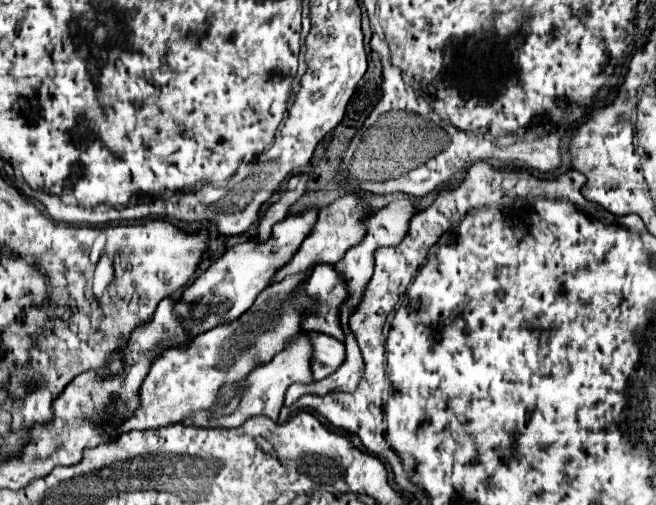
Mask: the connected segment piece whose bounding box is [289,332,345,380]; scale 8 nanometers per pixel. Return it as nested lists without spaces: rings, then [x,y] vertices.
[[[299,332],[289,342],[297,340],[299,336],[309,336],[311,346],[313,346],[313,354],[311,354],[313,380],[323,380],[325,376],[333,374],[341,366],[341,360],[345,360],[345,346],[333,336],[327,336],[321,332],[307,332],[307,334]]]

